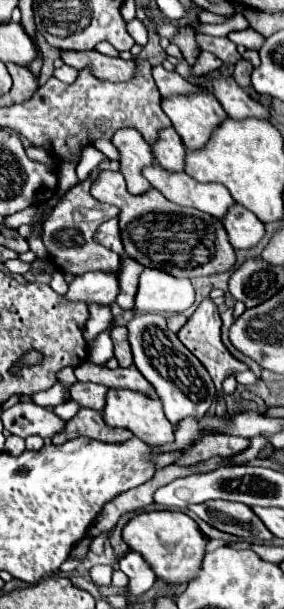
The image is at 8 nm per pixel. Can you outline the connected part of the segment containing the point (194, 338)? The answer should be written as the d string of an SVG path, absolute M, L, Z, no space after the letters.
M205 298L199 308L195 310L195 314L191 316L191 320L187 320L187 324L179 330L179 340L201 360L201 364L207 368L207 372L211 374L215 386L217 386L217 394L221 394L221 382L229 376L229 374L237 374L247 370L247 366L243 362L239 362L235 356L229 354L229 350L225 348L223 340L221 340L221 316L219 310L213 302L213 298Z

